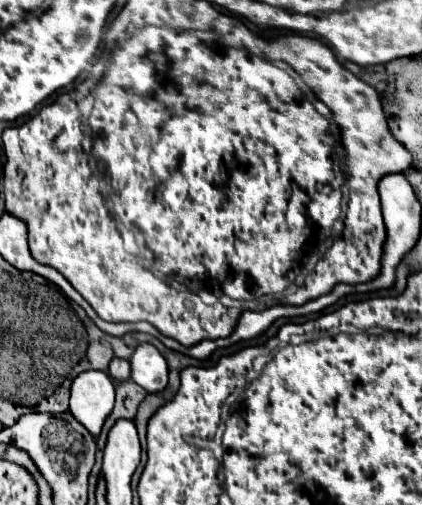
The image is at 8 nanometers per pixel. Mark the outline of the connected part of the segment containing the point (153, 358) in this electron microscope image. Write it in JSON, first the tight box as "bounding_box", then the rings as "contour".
{"bounding_box":[129,343,167,393],"contour":[[[141,343],[135,349],[129,363],[131,363],[129,379],[133,379],[147,393],[159,393],[167,387],[167,363],[151,343]]]}

